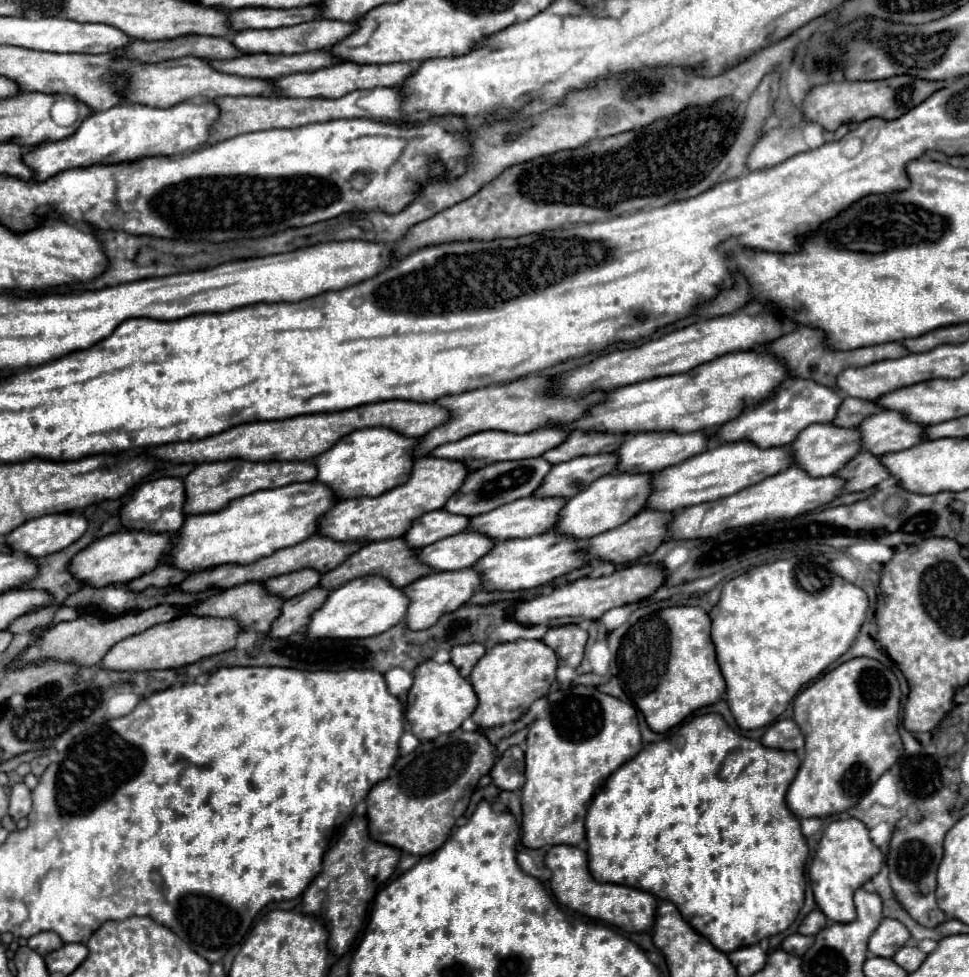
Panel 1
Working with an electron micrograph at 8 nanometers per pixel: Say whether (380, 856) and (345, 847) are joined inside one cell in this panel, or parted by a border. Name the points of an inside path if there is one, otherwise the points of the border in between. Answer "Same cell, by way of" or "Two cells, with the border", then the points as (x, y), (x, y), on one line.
Same cell, by way of (376, 850)

